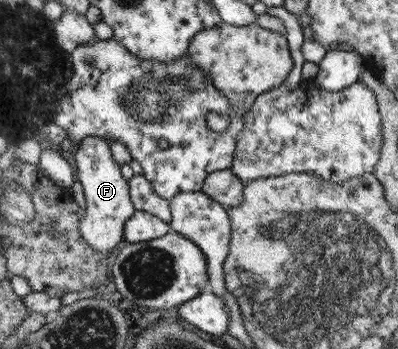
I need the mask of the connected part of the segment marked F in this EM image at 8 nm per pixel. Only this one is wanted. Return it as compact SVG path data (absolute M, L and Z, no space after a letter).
M84 137L78 143L76 151L76 176L84 189L86 210L81 221L80 231L83 238L96 252L115 255L116 251L125 243L124 233L128 220L135 215L135 203L131 201L130 183L122 176L122 167L111 156L109 143L102 137Z

